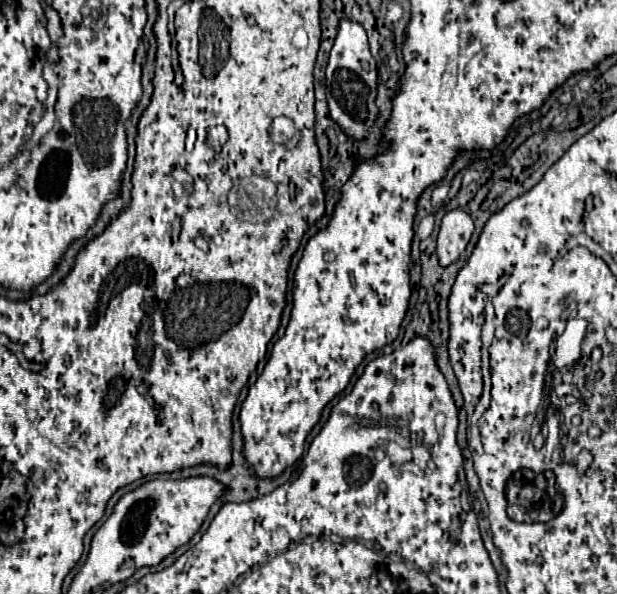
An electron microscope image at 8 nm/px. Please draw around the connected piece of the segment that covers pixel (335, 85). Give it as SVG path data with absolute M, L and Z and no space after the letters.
M342 18L338 22L338 34L334 40L334 46L328 56L328 68L326 68L326 98L330 106L332 118L342 126L342 130L352 138L366 138L368 128L374 124L378 116L378 108L374 104L376 100L376 62L368 48L366 30L362 24Z

